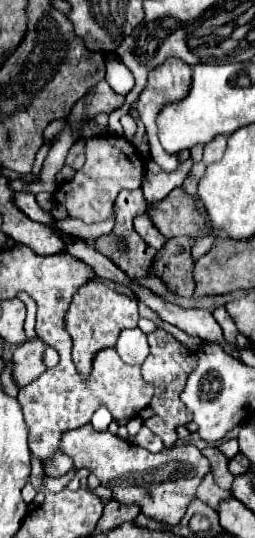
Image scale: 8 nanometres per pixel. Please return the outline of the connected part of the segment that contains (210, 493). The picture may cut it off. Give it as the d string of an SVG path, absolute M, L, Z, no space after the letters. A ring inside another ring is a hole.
M208 471L208 473L206 473L206 477L202 479L200 487L198 487L198 493L196 493L196 497L198 497L200 501L204 501L208 507L212 507L214 511L218 511L218 507L220 507L220 501L224 501L224 499L230 499L232 495L230 495L230 491L224 491L222 487L218 487L218 483L214 481L214 475L212 475L212 471Z

